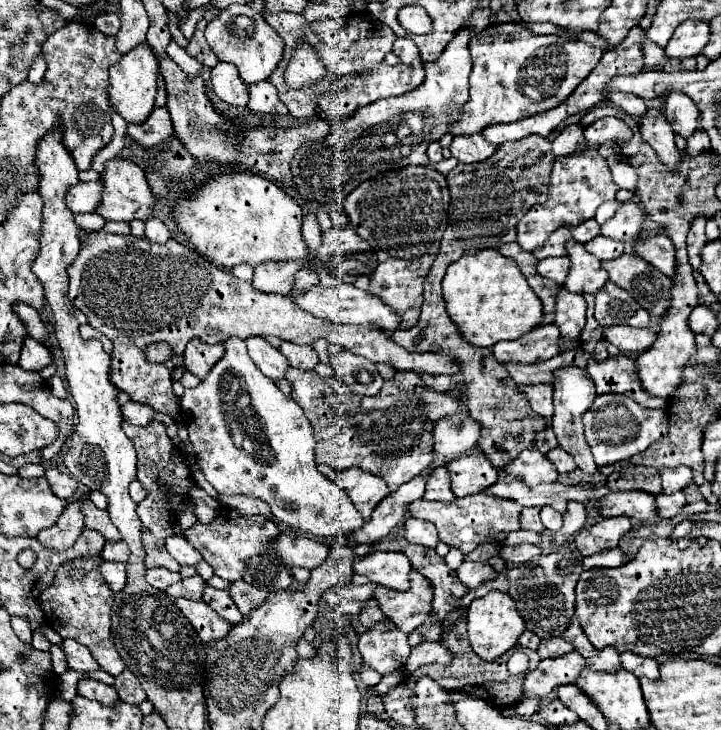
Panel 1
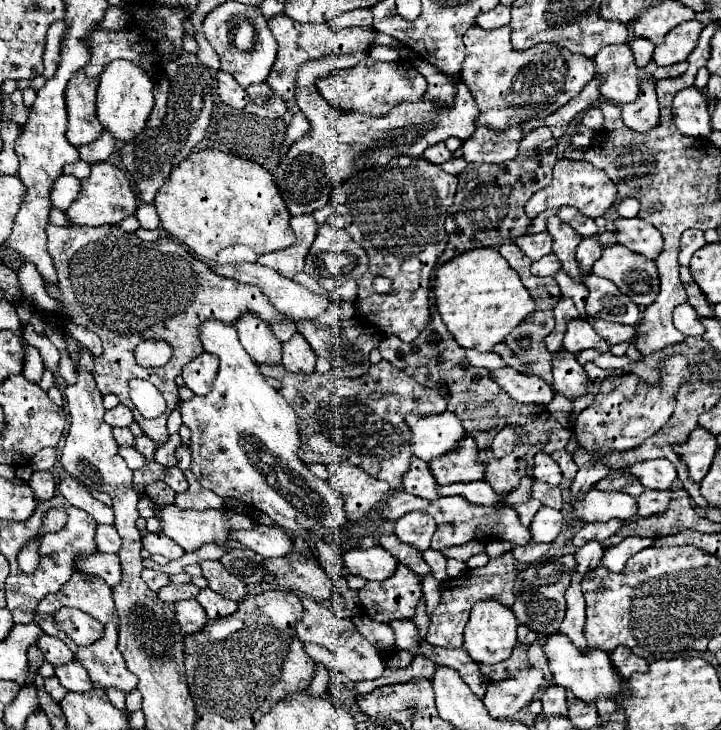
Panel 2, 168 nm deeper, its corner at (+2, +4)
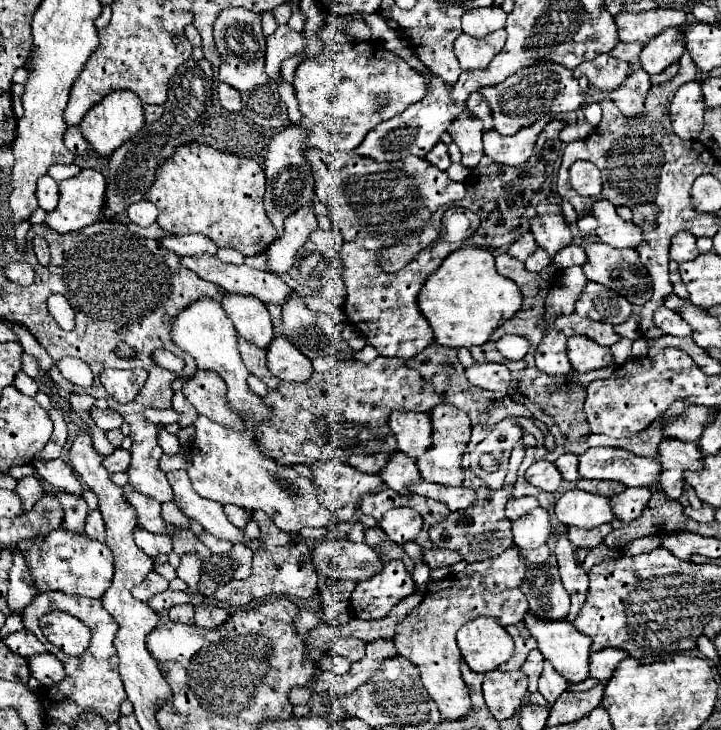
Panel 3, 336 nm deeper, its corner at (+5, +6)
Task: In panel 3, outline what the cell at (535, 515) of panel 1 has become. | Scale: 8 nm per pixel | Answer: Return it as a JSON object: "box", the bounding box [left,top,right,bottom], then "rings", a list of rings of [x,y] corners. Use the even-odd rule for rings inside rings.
{"box":[505,497,539,521],"rings":[[[513,497],[507,501],[507,509],[505,509],[505,515],[511,519],[511,521],[517,521],[521,515],[525,515],[529,509],[535,509],[539,503],[535,497]]]}

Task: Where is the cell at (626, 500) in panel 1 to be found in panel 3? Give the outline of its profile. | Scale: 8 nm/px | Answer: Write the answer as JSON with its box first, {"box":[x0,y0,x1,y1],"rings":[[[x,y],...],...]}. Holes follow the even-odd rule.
{"box":[555,489,615,529],"rings":[[[581,489],[567,491],[555,503],[555,515],[563,525],[593,529],[615,519],[611,499]]]}

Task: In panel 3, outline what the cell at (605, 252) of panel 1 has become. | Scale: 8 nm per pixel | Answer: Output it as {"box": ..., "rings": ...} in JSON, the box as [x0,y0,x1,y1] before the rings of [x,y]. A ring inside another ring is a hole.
{"box":[551,245,587,269],"rings":[[[567,245],[565,249],[561,249],[561,253],[557,253],[557,257],[551,263],[561,267],[561,269],[567,269],[573,265],[585,265],[585,261],[587,261],[587,255],[585,255],[583,247]]]}

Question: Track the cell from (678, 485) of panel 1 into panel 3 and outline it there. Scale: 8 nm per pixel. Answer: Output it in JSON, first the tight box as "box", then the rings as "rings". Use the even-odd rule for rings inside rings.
{"box":[579,447,661,489],"rings":[[[591,447],[579,455],[579,477],[611,479],[627,487],[657,489],[661,465],[645,457],[637,457],[625,449]]]}

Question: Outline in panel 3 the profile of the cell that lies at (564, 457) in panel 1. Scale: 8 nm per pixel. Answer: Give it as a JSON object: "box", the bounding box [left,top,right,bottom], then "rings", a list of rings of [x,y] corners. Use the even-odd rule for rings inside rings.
{"box":[555,453,579,481],"rings":[[[563,453],[563,455],[555,461],[559,473],[561,473],[563,479],[567,479],[567,481],[575,481],[575,479],[579,479],[577,463],[579,463],[579,461],[577,461],[577,455],[573,455],[573,453]]]}

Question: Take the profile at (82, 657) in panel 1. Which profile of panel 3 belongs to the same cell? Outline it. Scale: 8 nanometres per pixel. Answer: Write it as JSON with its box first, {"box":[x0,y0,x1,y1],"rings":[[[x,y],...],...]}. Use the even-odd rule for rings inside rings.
{"box":[5,629,45,657],"rings":[[[27,629],[23,631],[17,631],[17,633],[11,633],[7,639],[5,639],[5,645],[9,649],[13,649],[15,653],[23,655],[23,657],[31,657],[31,655],[37,655],[37,653],[45,653],[45,645],[33,637],[33,633],[29,633]]]}

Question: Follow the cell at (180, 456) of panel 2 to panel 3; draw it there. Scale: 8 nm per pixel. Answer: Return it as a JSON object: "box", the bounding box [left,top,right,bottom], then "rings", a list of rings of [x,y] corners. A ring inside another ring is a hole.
{"box":[159,429,181,455],"rings":[[[161,429],[161,433],[159,433],[159,445],[167,455],[175,455],[181,451],[181,443],[179,443],[177,435],[171,435],[165,429]]]}

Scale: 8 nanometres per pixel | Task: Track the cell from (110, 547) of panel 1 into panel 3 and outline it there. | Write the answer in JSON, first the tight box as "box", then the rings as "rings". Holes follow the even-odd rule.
{"box":[85,509,105,543],"rings":[[[99,509],[89,511],[89,515],[87,515],[87,525],[85,525],[85,533],[87,533],[91,539],[95,539],[95,541],[105,543],[105,521],[103,521]]]}

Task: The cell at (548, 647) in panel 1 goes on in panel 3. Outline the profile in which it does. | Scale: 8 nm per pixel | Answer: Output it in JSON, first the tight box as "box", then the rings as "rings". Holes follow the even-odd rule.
{"box":[521,649,543,691],"rings":[[[533,649],[527,657],[527,661],[521,665],[521,671],[527,673],[529,677],[529,691],[537,691],[537,681],[539,681],[539,675],[543,671],[543,655],[539,649]]]}

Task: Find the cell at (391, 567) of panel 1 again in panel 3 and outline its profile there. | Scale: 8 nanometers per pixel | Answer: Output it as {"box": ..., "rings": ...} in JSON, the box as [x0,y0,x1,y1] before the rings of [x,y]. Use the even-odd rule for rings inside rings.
{"box":[313,541,383,581],"rings":[[[323,541],[313,549],[315,567],[331,579],[365,581],[383,569],[383,561],[367,543]]]}

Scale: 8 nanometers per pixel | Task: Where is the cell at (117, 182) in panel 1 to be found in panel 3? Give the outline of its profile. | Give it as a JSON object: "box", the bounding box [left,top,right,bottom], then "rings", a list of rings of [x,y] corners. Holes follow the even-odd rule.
{"box":[45,169,107,233],"rings":[[[83,169],[79,175],[71,177],[71,179],[65,179],[59,183],[59,205],[53,213],[47,215],[45,223],[59,231],[59,233],[71,233],[71,231],[79,231],[87,225],[93,225],[95,221],[99,219],[105,219],[103,217],[103,209],[105,209],[105,189],[107,189],[107,183],[105,183],[105,177],[97,171],[97,169]]]}

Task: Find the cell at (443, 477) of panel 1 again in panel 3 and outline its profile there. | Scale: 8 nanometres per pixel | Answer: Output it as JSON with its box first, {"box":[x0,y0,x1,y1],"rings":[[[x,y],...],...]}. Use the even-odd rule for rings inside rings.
{"box":[381,451,423,495],"rings":[[[397,451],[393,453],[393,457],[389,459],[389,463],[385,465],[385,469],[381,471],[381,479],[387,483],[387,487],[391,487],[397,493],[405,493],[411,495],[409,487],[419,483],[423,477],[419,473],[417,461],[407,457],[405,453]]]}

